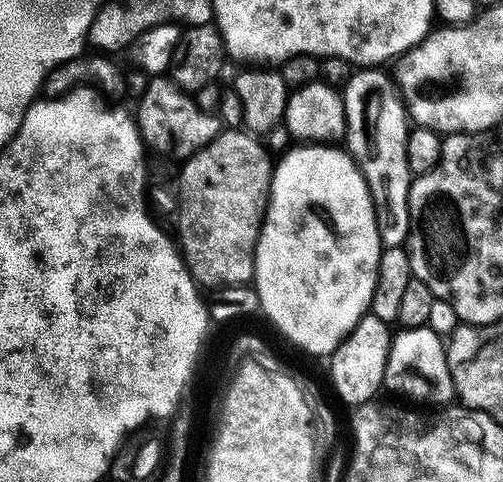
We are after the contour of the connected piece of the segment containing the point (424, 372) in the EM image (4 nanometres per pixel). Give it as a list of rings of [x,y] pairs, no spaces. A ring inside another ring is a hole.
[[[427,325],[399,329],[390,340],[388,364],[384,368],[382,385],[387,391],[390,389],[402,398],[434,406],[430,408],[442,408],[453,403],[456,395],[452,376],[448,372],[443,335],[432,332]]]

